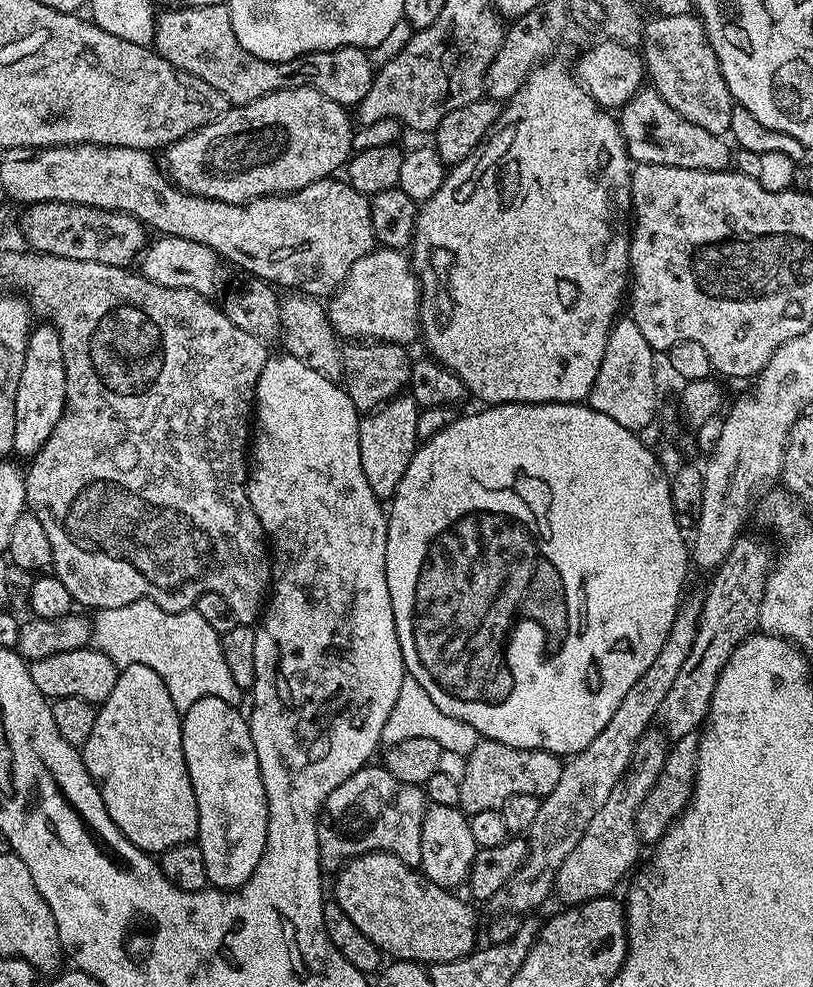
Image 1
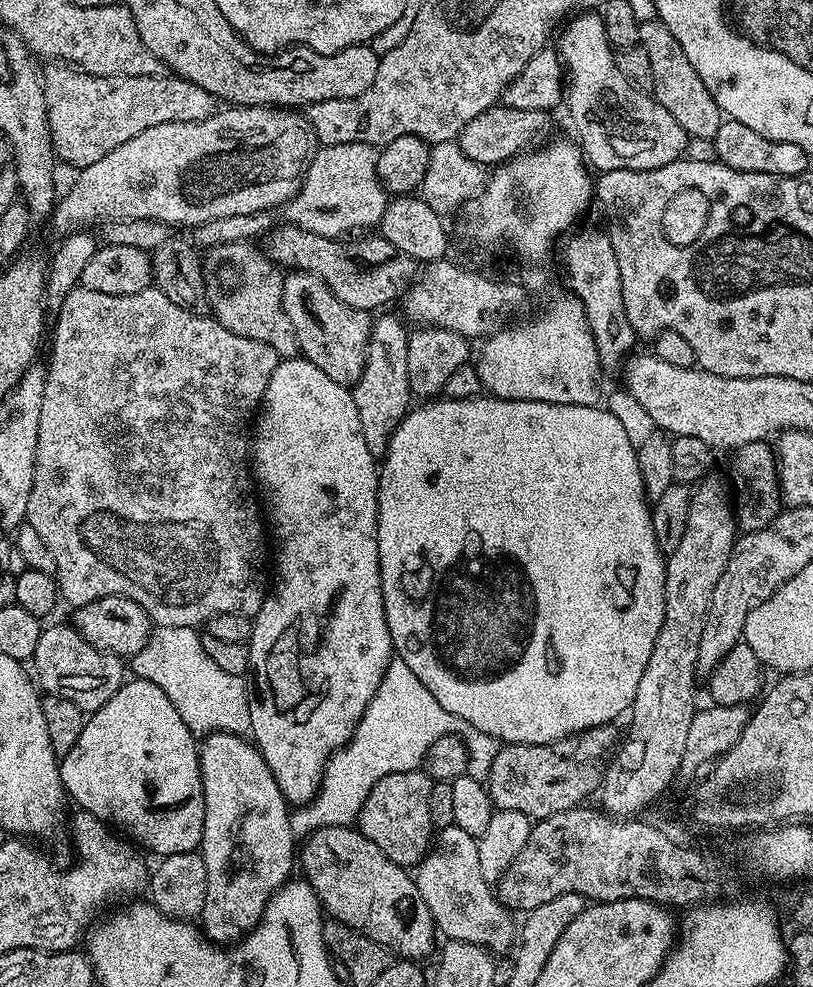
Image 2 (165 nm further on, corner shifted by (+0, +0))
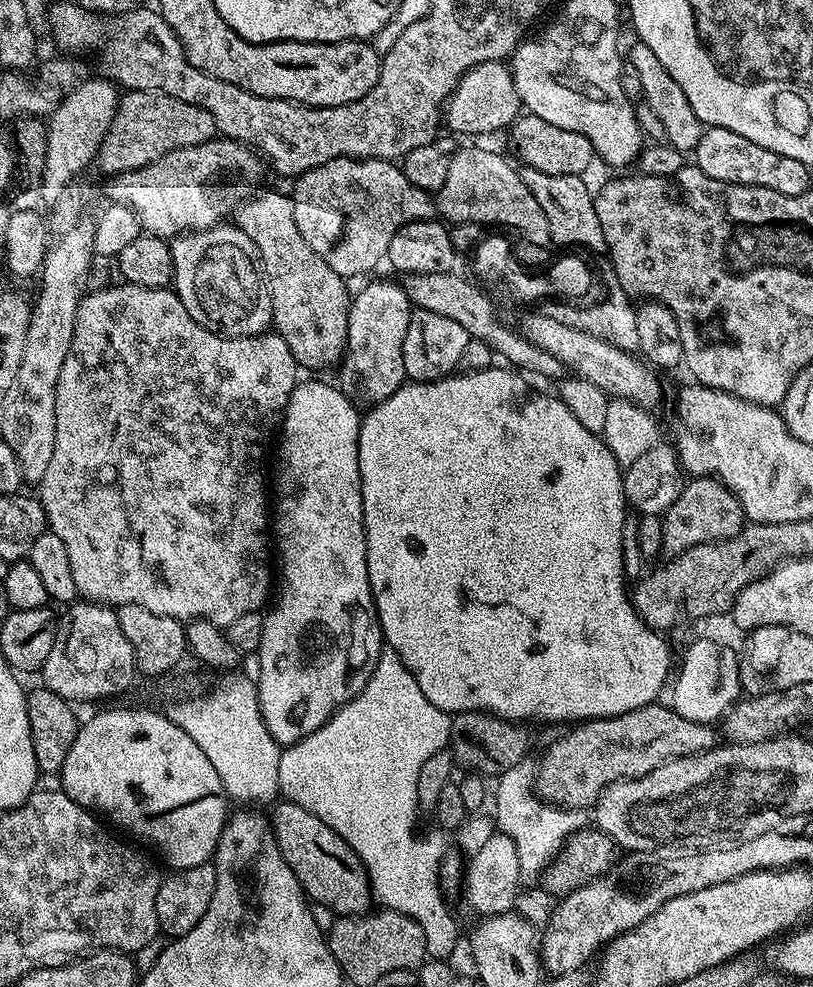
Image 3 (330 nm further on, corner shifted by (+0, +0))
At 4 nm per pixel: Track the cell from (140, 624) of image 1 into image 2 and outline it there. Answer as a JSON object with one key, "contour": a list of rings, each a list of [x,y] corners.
{"contour":[[[157,627],[148,637],[146,646],[131,657],[130,668],[142,680],[154,682],[174,702],[174,710],[182,714],[182,722],[193,734],[228,733],[247,737],[250,726],[250,688],[245,677],[226,674],[215,662],[200,641],[201,633],[195,628]]]}

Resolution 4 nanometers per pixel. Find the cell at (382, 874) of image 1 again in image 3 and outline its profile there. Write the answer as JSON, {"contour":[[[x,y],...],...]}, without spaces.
{"contour":[[[280,802],[272,810],[270,823],[278,842],[278,850],[282,850],[286,866],[294,870],[309,901],[328,906],[336,916],[359,916],[367,913],[370,908],[368,875],[358,854],[350,850],[348,843],[334,834],[334,830],[330,830],[330,826],[322,822],[322,818],[314,818],[314,814],[310,814],[310,810],[302,810],[302,806]]]}

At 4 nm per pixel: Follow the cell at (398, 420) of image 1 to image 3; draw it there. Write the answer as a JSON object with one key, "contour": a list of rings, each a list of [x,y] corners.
{"contour":[[[376,280],[368,284],[360,293],[351,297],[348,305],[348,347],[344,350],[344,358],[338,365],[340,380],[338,387],[346,394],[350,403],[367,410],[386,402],[390,394],[394,394],[406,383],[402,366],[402,342],[406,338],[406,326],[410,326],[414,305],[408,299],[408,293],[399,283],[391,284],[388,280]]]}

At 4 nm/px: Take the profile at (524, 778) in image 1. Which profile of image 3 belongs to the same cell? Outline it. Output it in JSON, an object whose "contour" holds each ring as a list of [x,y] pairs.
{"contour":[[[663,703],[647,704],[626,714],[607,716],[601,720],[585,720],[577,723],[573,732],[560,736],[544,752],[540,765],[535,765],[535,794],[541,800],[556,805],[560,809],[587,810],[595,805],[596,799],[609,786],[620,780],[633,780],[650,774],[658,766],[671,760],[696,756],[699,752],[709,752],[717,747],[718,732],[708,724],[699,724],[672,708],[663,708]]]}

